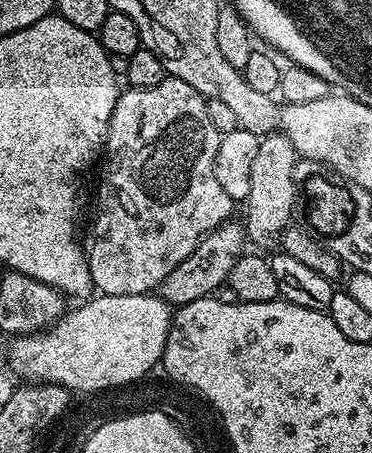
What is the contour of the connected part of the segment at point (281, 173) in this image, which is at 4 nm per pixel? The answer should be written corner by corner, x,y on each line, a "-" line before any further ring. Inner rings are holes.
273,132
261,137
250,171
250,196
246,203
246,229
253,243
272,242
275,238
277,241
293,221
298,210
298,178
296,182
292,175
296,162
298,163
296,149
283,134

